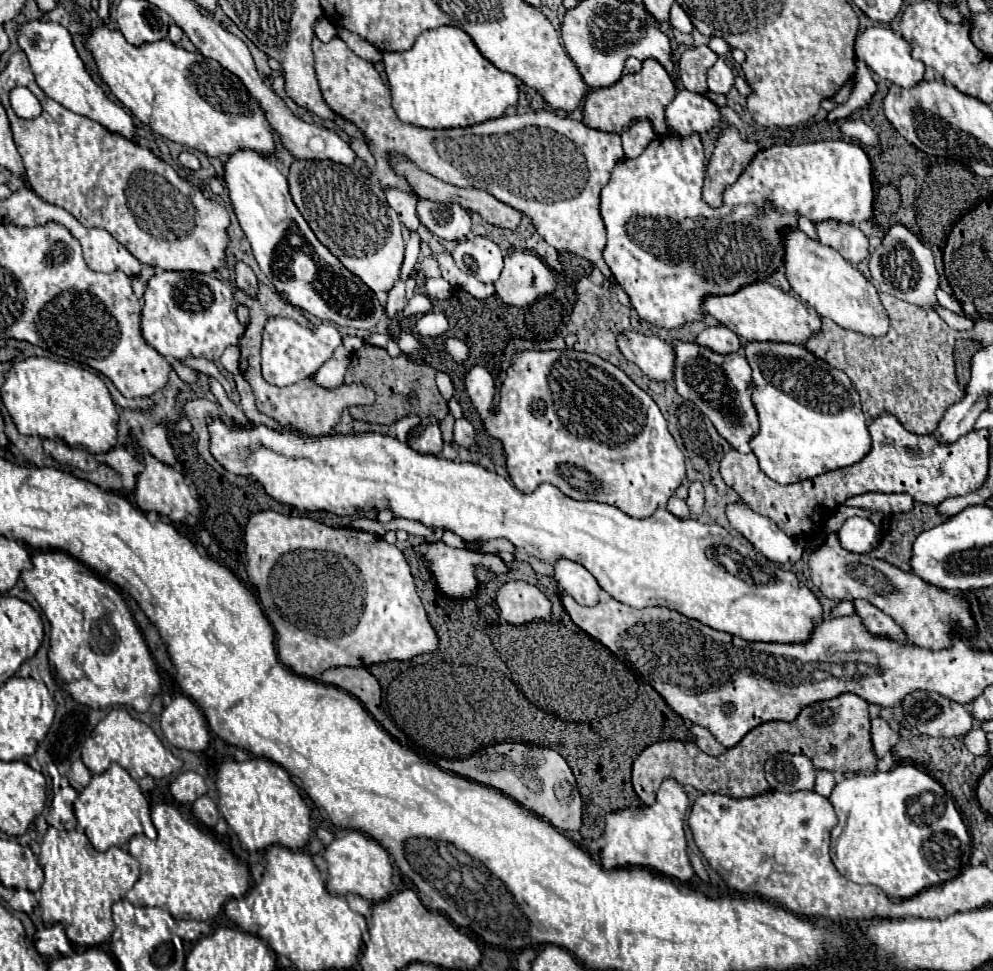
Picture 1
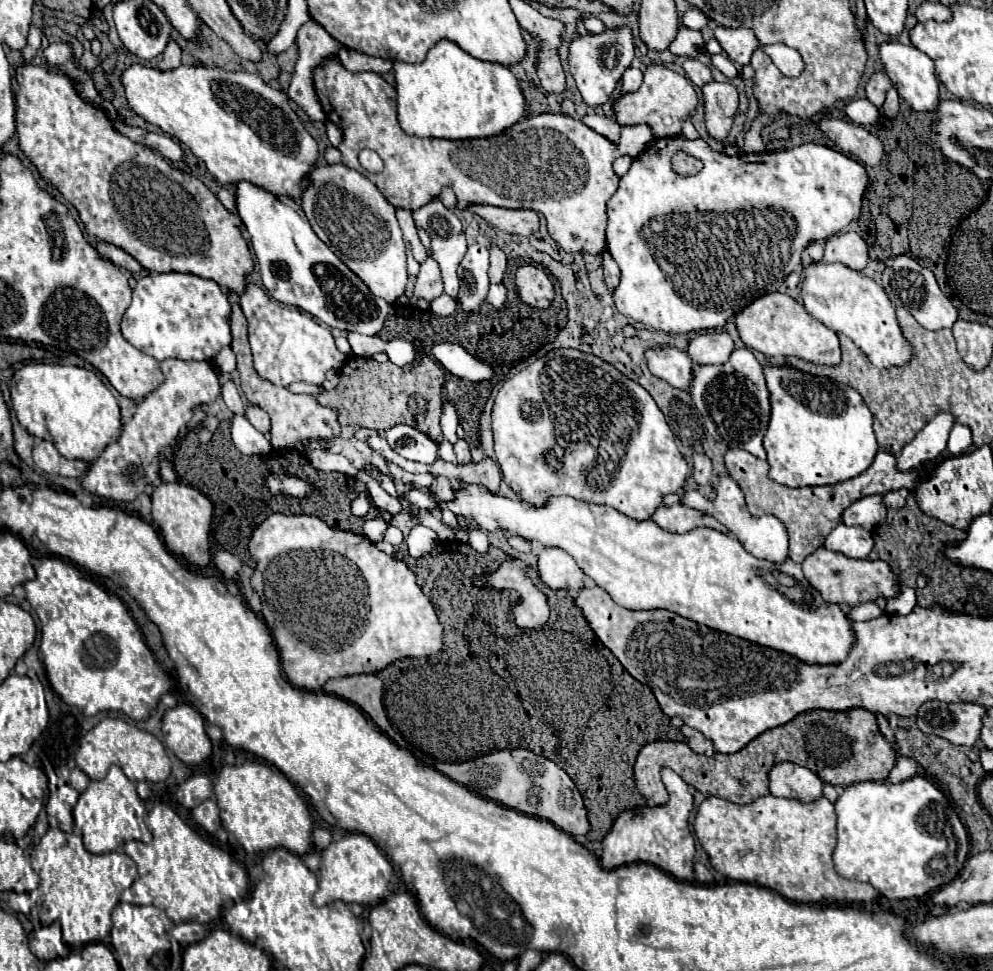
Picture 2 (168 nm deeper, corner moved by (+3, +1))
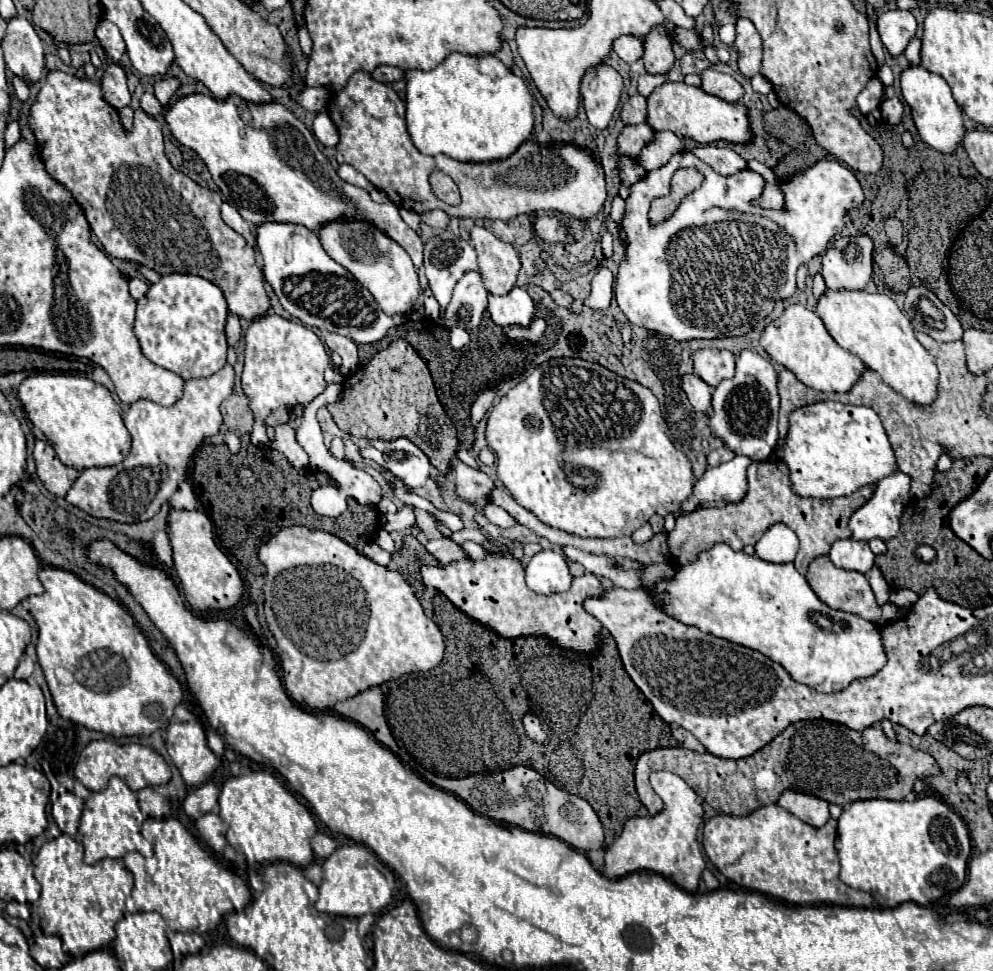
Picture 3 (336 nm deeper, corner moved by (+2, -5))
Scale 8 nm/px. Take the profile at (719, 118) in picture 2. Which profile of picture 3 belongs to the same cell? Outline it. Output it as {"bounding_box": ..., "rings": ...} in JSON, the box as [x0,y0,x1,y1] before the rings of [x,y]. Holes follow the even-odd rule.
{"bounding_box":[700,67,744,103],"rings":[[[714,67],[704,69],[700,79],[702,79],[702,89],[706,93],[716,95],[716,97],[720,97],[724,101],[734,103],[734,101],[738,101],[744,95],[744,87],[732,75],[722,73],[722,71],[714,69]]]}

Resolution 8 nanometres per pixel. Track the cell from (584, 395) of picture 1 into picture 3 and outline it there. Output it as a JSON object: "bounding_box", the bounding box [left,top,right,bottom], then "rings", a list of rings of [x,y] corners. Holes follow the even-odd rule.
{"bounding_box":[486,357,694,537],"rings":[[[566,357],[566,359],[550,359],[546,363],[542,363],[532,375],[528,375],[524,381],[520,381],[514,389],[510,389],[504,397],[498,399],[498,403],[492,407],[490,417],[488,417],[488,427],[486,427],[486,441],[488,447],[494,451],[496,455],[496,477],[498,481],[502,481],[502,485],[514,495],[514,499],[528,509],[530,513],[534,513],[544,525],[578,535],[578,537],[624,537],[630,535],[632,531],[636,531],[638,527],[646,525],[648,519],[652,515],[660,515],[666,517],[670,513],[674,513],[676,509],[680,509],[680,505],[684,501],[688,501],[692,497],[692,487],[694,487],[694,475],[692,475],[692,465],[688,461],[688,457],[676,449],[672,445],[672,441],[666,435],[666,425],[662,419],[662,411],[658,405],[658,399],[654,397],[654,393],[640,385],[638,381],[632,379],[624,379],[618,373],[598,365],[598,363],[590,363],[584,359],[574,359],[574,357]]]}

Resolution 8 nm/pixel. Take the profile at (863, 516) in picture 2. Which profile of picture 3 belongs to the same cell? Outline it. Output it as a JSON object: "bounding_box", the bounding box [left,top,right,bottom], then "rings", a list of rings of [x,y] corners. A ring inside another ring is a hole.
{"bounding_box":[850,471,910,541],"rings":[[[902,471],[876,483],[872,497],[850,517],[852,537],[858,541],[870,541],[870,539],[886,541],[896,537],[900,531],[900,517],[904,513],[904,503],[908,503],[908,499],[910,499],[910,479]]]}

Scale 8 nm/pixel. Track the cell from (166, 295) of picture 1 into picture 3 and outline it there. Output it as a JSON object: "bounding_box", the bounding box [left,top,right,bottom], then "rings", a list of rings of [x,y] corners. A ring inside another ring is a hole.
{"bounding_box":[136,275,228,379],"rings":[[[164,275],[138,301],[136,337],[144,355],[182,379],[210,377],[226,363],[224,323],[228,305],[220,287],[198,275]]]}

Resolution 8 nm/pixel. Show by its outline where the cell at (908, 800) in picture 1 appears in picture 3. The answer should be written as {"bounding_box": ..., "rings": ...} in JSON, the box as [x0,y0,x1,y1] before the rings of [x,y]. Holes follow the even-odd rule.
{"bounding_box":[838,797,970,907],"rings":[[[918,797],[914,803],[860,801],[846,807],[838,819],[840,879],[852,889],[876,895],[882,901],[880,907],[896,907],[908,901],[930,905],[942,895],[956,893],[966,881],[970,849],[964,821],[936,797]]]}

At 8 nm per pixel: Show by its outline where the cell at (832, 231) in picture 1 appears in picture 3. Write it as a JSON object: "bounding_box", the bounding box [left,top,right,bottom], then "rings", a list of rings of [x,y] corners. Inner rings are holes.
{"bounding_box":[820,235,874,291],"rings":[[[856,235],[856,243],[850,237],[834,241],[822,255],[820,275],[826,287],[832,291],[862,291],[872,277],[872,249],[874,245],[868,235]],[[850,245],[856,249],[848,249]]]}

